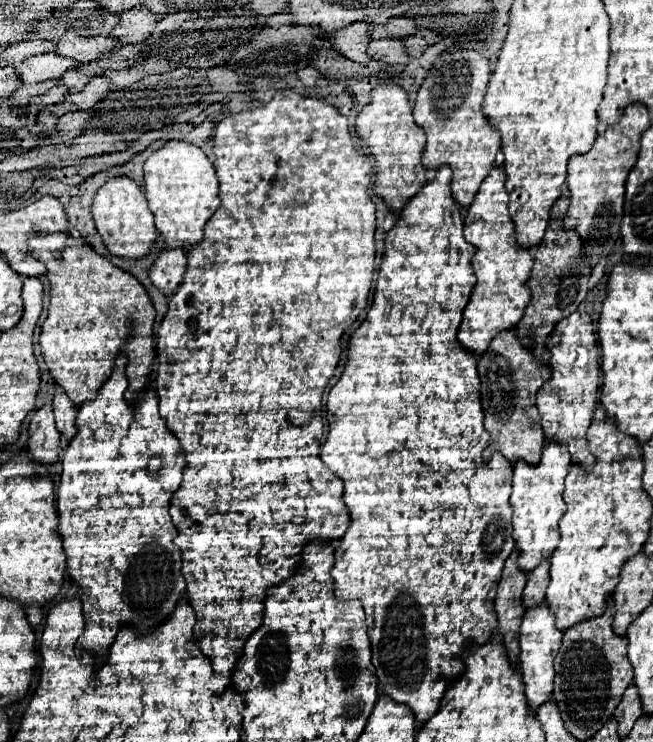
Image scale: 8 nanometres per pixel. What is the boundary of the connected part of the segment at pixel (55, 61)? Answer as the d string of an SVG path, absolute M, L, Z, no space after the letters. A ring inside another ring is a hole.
M49 52L49 54L27 58L25 62L17 66L17 72L25 84L37 84L37 82L45 82L51 78L61 78L67 70L73 70L77 66L81 64L75 60L63 58L55 52Z

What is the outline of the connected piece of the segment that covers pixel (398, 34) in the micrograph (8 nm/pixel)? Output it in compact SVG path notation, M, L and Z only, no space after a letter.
M391 18L387 24L383 26L371 26L371 36L377 38L407 38L413 36L417 30L415 22L411 18Z

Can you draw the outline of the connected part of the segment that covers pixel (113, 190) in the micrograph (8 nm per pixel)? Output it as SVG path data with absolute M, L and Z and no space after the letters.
M111 178L97 192L93 202L93 220L103 244L113 256L127 260L141 260L151 254L151 246L157 240L157 228L153 224L153 214L147 210L147 200L141 188L131 178Z

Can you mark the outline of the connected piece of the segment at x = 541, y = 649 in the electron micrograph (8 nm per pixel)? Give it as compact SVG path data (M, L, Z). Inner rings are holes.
M547 604L535 606L525 612L523 624L521 624L521 636L519 636L519 648L521 648L519 662L521 662L521 678L525 686L525 696L531 706L531 712L537 712L537 706L541 706L541 702L549 702L551 698L553 678L555 678L553 660L561 646L561 638L563 638L563 632L555 628L555 616Z

